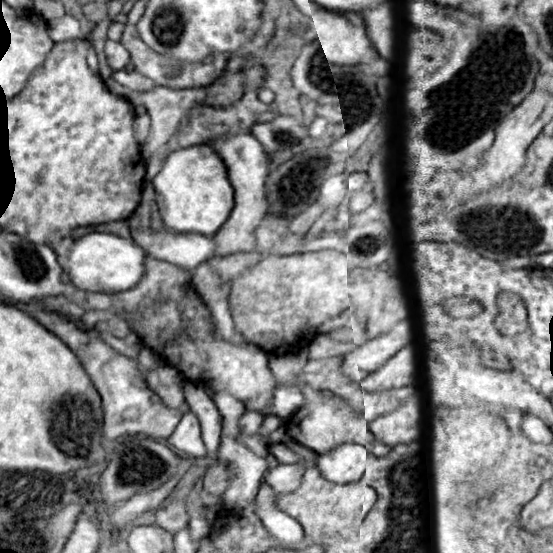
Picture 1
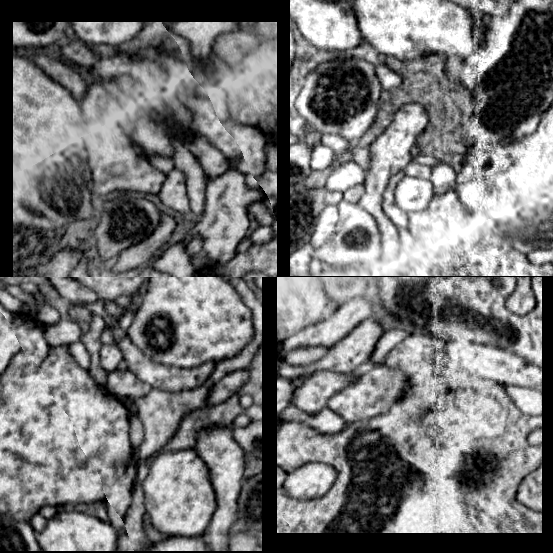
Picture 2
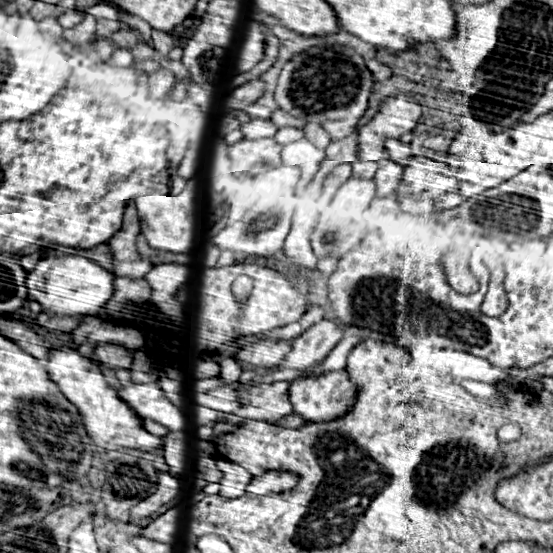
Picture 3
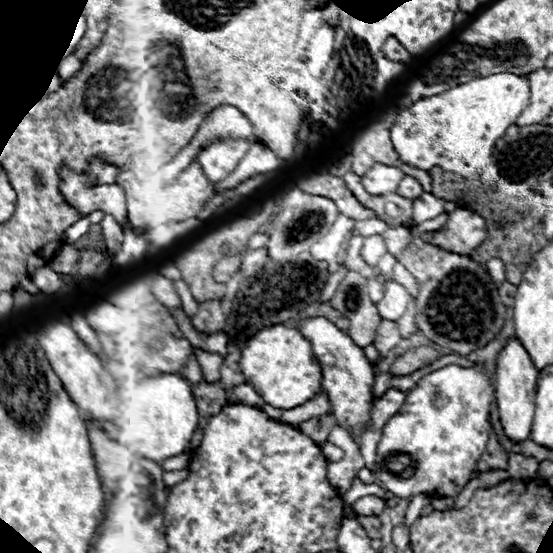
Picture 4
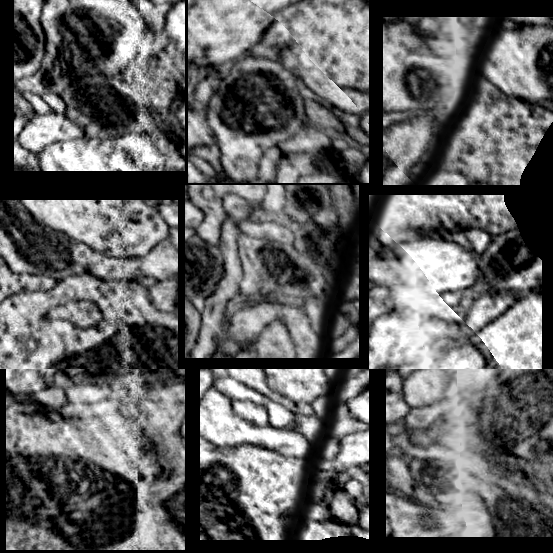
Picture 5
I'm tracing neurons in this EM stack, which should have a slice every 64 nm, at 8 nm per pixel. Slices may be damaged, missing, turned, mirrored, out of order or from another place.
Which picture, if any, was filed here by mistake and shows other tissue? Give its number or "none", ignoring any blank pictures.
none

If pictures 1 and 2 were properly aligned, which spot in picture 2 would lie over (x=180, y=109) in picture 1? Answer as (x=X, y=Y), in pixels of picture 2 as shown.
(x=170, y=412)

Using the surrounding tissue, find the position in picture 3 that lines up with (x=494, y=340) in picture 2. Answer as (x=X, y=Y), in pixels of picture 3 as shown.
(x=462, y=340)

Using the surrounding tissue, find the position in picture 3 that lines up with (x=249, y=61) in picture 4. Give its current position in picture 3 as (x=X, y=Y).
(x=406, y=412)

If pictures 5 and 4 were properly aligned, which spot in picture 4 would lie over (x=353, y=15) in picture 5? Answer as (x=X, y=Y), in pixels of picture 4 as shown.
(x=459, y=445)

